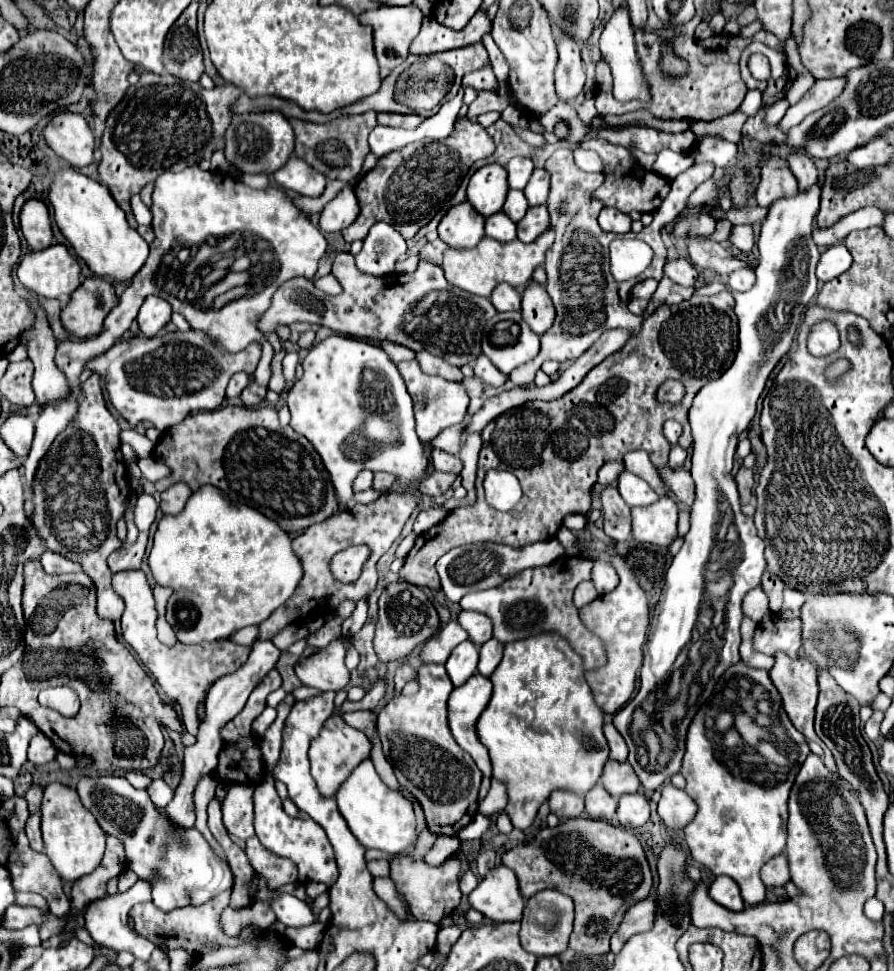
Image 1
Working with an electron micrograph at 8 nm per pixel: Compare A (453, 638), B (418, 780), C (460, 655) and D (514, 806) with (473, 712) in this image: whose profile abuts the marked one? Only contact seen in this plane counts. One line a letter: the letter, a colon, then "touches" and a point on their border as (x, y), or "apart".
A: apart
B: touches (455, 739)
C: touches (466, 680)
D: touches (476, 729)

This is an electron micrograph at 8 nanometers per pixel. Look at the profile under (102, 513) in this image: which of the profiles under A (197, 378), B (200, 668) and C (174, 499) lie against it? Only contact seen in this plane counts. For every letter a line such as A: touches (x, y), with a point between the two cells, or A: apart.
A: touches (100, 379)
B: touches (118, 596)
C: apart

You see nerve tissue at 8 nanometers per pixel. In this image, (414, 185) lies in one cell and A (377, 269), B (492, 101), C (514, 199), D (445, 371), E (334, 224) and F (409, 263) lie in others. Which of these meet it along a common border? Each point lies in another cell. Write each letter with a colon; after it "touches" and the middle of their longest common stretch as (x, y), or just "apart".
A: touches (390, 223)
B: touches (470, 118)
C: apart
D: apart
E: touches (359, 208)
F: apart

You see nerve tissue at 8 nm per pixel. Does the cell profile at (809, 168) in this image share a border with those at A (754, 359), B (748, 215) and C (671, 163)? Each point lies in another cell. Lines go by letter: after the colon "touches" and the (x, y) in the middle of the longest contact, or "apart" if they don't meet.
A: touches (808, 186)
B: apart
C: apart

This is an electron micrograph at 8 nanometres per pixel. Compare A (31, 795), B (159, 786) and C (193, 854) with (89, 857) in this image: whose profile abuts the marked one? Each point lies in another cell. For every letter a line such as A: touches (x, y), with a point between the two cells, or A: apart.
A: touches (41, 800)
B: apart
C: touches (89, 811)

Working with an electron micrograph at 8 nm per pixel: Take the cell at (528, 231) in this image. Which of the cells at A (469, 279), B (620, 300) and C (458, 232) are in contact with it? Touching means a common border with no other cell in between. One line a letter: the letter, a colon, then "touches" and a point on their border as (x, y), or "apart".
A: touches (532, 240)
B: touches (549, 215)
C: apart

